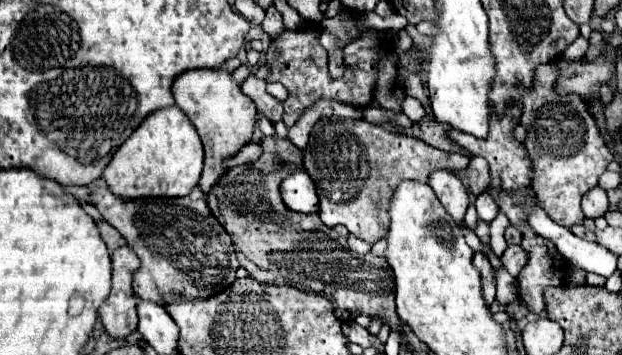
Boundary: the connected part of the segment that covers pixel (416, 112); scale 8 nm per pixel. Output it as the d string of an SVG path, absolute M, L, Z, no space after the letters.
M405 96L405 98L403 98L401 112L403 112L403 114L405 114L405 116L411 120L411 122L421 120L421 118L423 118L423 114L425 114L423 104L421 104L417 98L411 98L411 96Z

